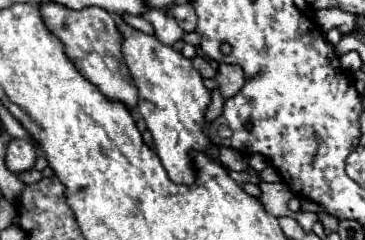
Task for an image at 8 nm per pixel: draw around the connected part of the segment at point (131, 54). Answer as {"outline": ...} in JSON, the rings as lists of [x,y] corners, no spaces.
{"outline":[[[120,23],[118,31],[122,35],[122,57],[124,63],[128,65],[130,77],[134,79],[134,85],[138,87],[138,113],[146,121],[148,131],[154,137],[156,143],[156,153],[168,173],[168,177],[174,183],[192,183],[194,181],[194,171],[190,165],[188,151],[208,151],[208,137],[204,133],[204,113],[210,103],[210,91],[204,87],[200,73],[192,67],[192,61],[186,59],[182,53],[174,51],[172,47],[160,43],[156,37],[146,35],[142,31],[136,31],[128,23]]]}

